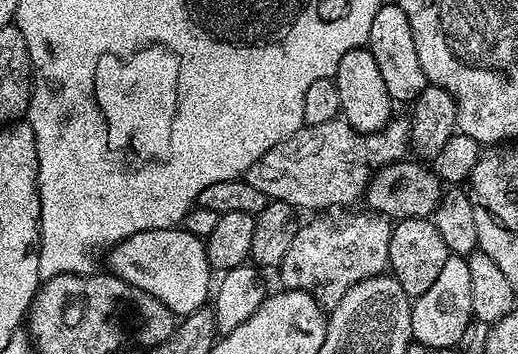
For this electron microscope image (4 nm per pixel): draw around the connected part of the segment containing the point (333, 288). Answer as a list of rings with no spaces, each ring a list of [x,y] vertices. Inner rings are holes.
[[[375,212],[352,213],[341,221],[331,221],[331,216],[324,215],[321,221],[312,221],[309,225],[301,224],[294,235],[294,243],[290,243],[290,251],[286,251],[286,259],[278,267],[278,273],[284,282],[283,288],[301,289],[316,298],[321,306],[331,307],[340,302],[359,281],[368,277],[381,276],[388,269],[390,255],[390,235],[393,222],[389,218]]]

